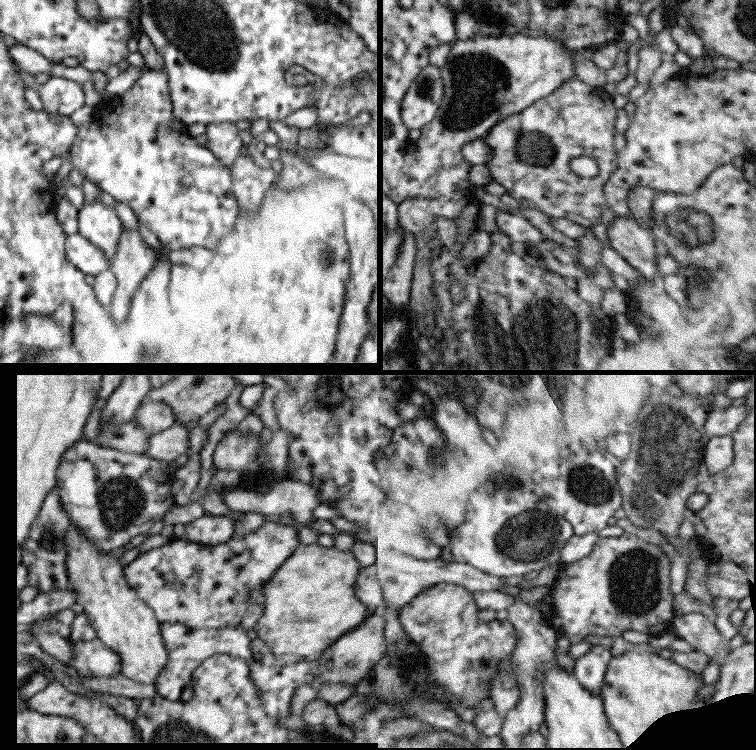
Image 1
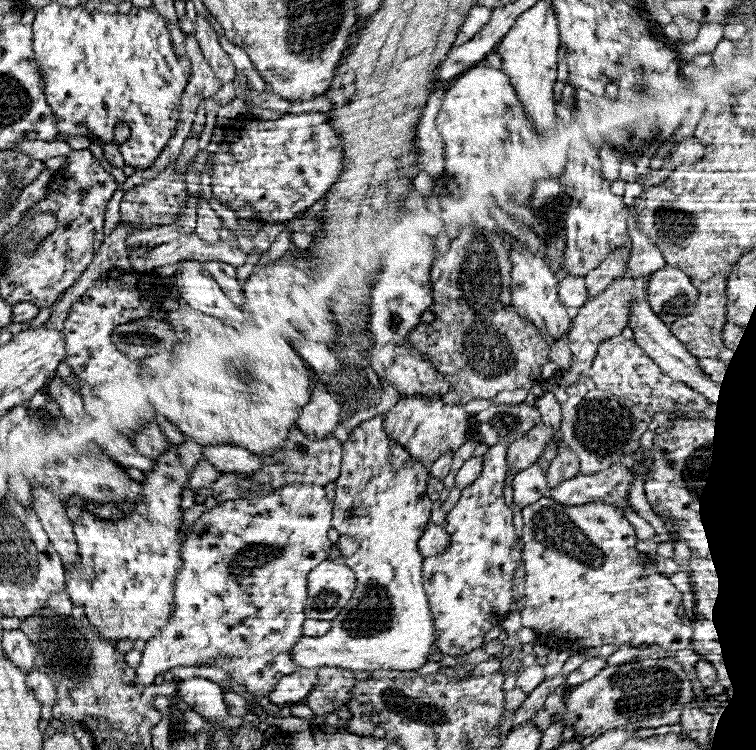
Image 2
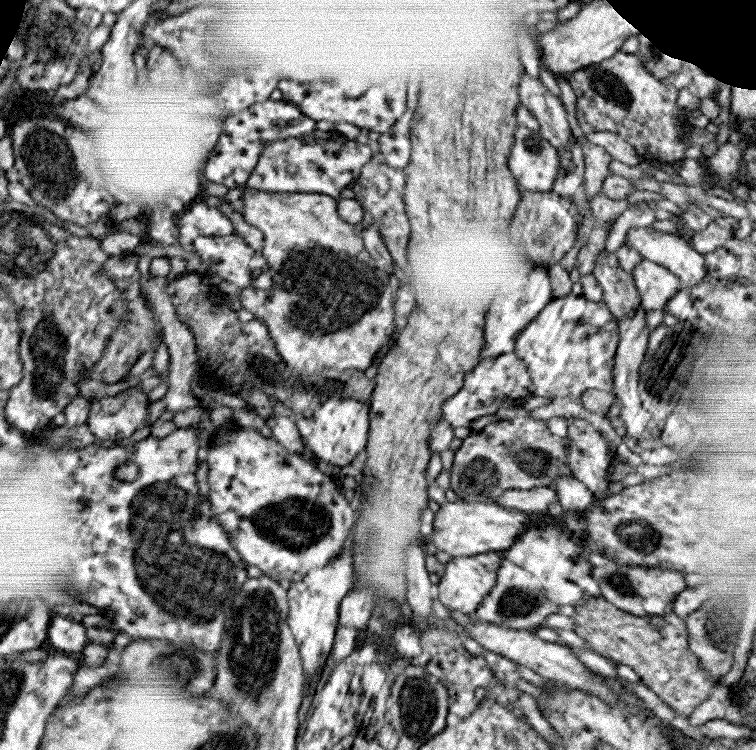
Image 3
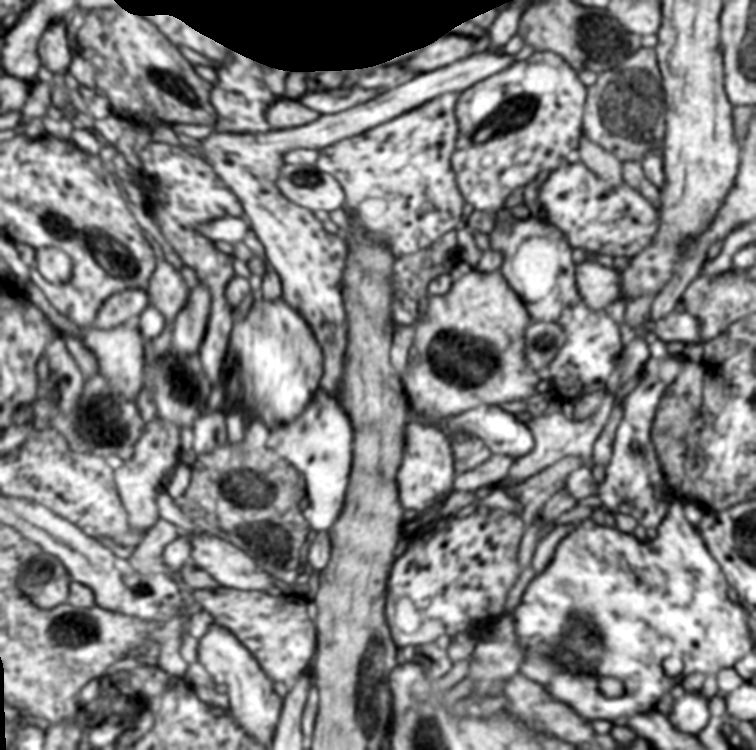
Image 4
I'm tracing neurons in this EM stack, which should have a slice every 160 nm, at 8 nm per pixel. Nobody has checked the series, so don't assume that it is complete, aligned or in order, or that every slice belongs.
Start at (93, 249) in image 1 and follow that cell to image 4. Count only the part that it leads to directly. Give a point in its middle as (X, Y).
(749, 703)

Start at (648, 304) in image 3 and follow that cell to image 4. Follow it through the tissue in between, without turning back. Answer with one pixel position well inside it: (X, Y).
(169, 291)

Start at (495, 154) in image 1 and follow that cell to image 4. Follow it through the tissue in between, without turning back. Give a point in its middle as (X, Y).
(187, 186)

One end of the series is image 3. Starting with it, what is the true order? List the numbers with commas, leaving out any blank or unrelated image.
3, 4, 2, 1

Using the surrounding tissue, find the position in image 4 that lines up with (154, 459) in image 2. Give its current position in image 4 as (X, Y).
(509, 236)

